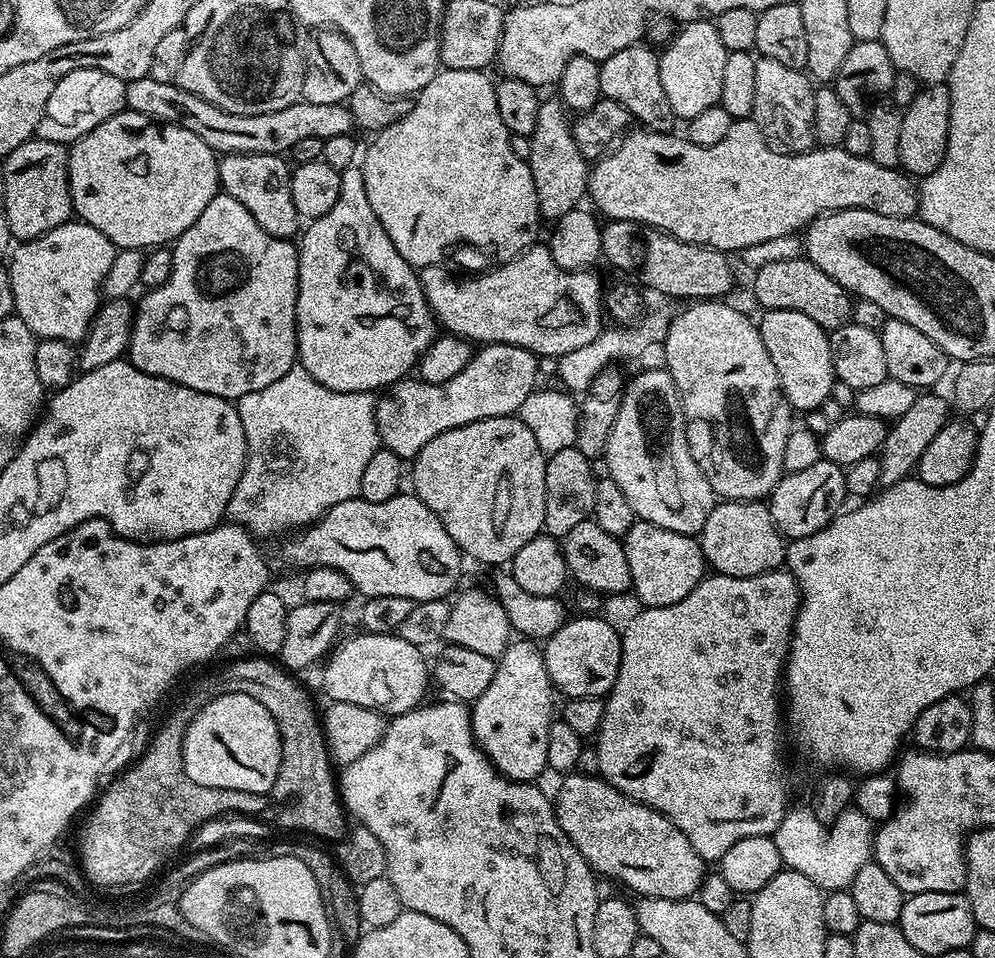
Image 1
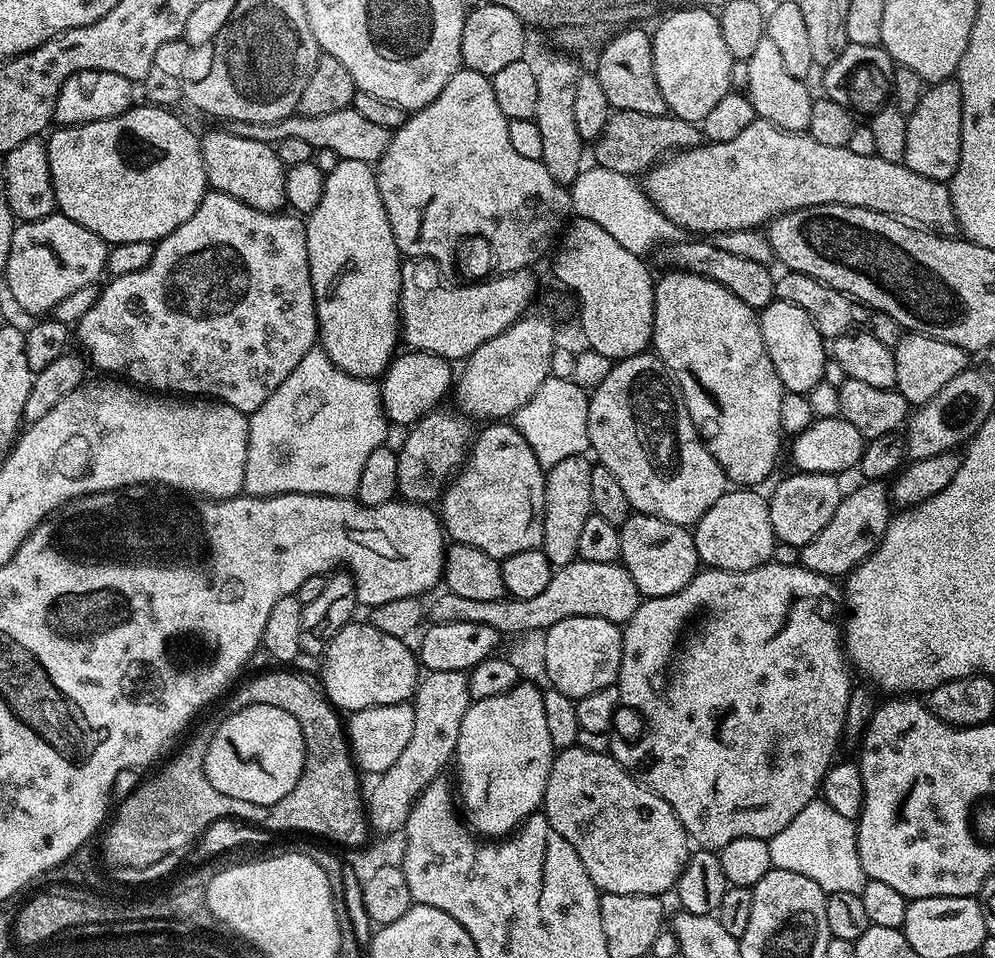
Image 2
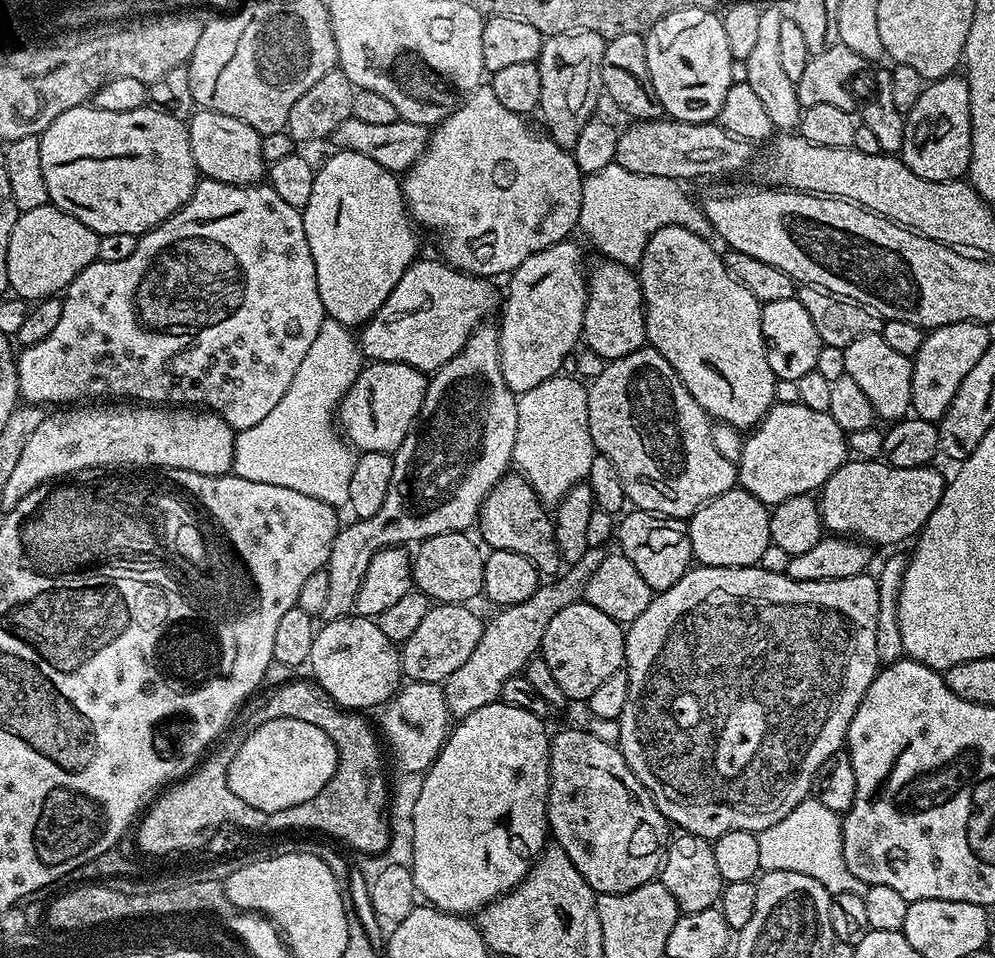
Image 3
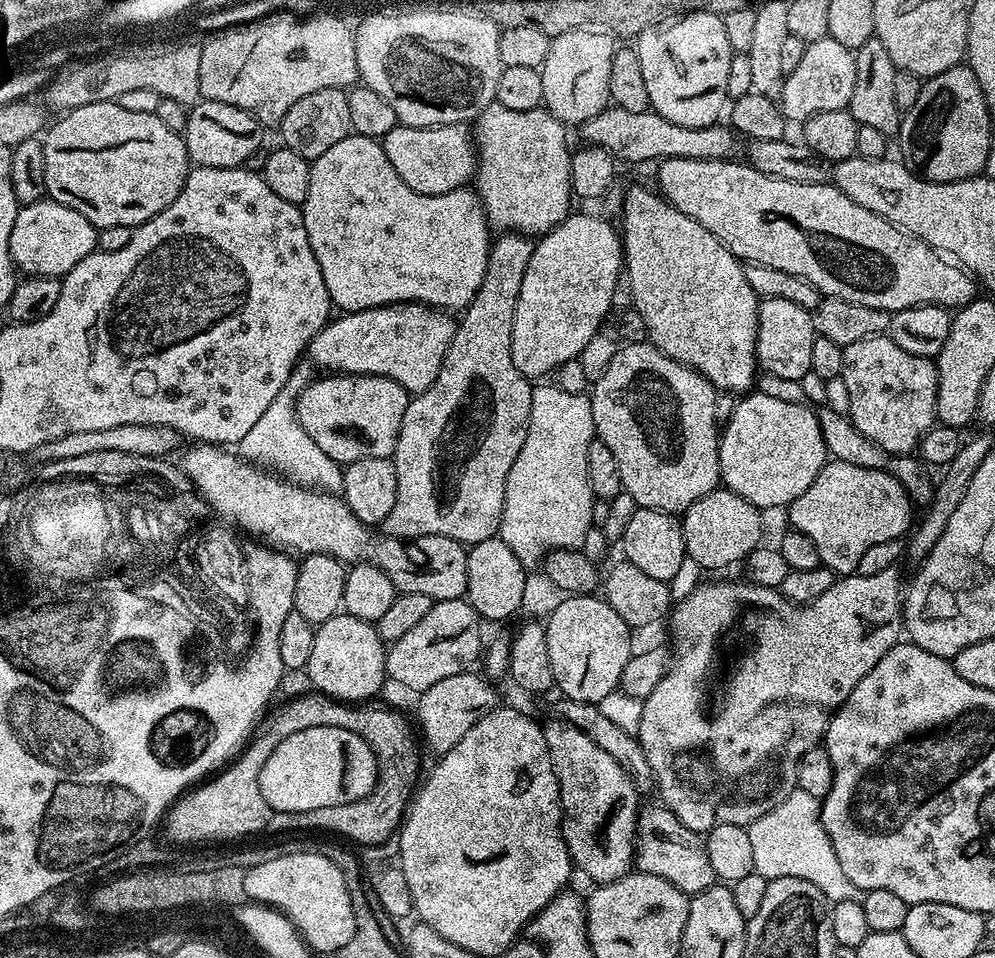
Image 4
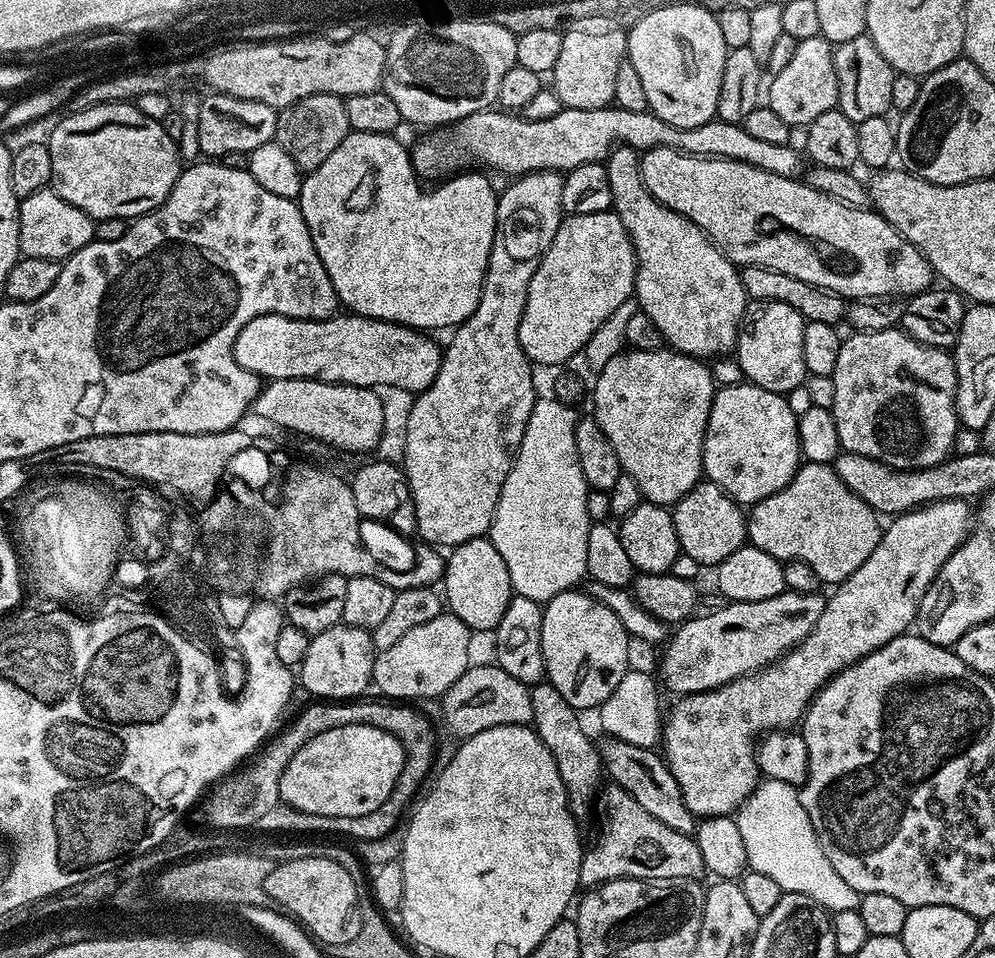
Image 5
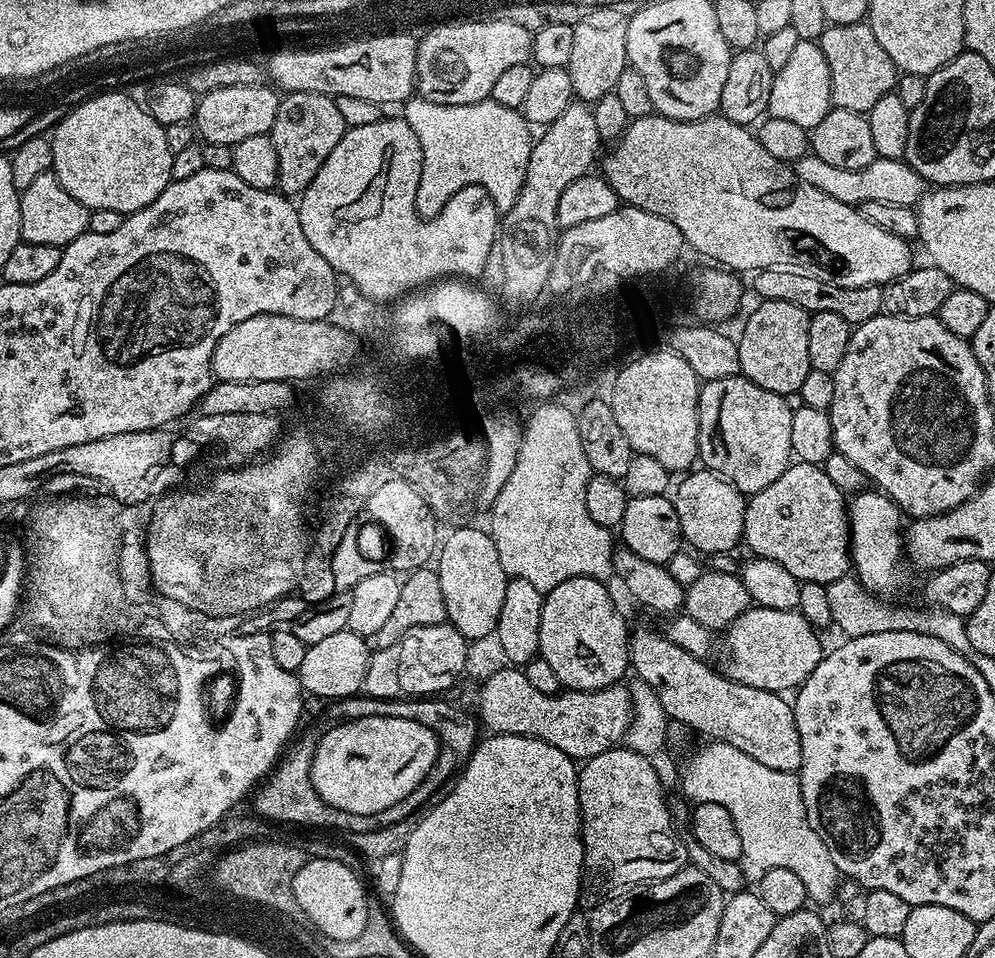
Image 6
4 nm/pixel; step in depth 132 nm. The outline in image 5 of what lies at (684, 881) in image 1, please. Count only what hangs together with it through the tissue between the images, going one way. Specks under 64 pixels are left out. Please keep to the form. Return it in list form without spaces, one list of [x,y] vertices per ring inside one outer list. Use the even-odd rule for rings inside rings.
[[[547,682],[531,685],[532,694],[532,722],[531,727],[536,729],[536,733],[542,738],[542,742],[546,746],[546,750],[550,750],[550,754],[554,758],[554,762],[558,766],[558,772],[562,774],[562,782],[566,786],[566,794],[568,795],[568,805],[572,807],[572,815],[577,818],[583,818],[588,811],[593,811],[594,801],[597,799],[598,793],[602,788],[602,761],[601,749],[592,745],[592,740],[586,733],[580,729],[580,720],[577,709],[570,706],[570,702],[566,702],[566,698],[562,698],[562,694],[558,694],[558,690],[554,690],[554,686]]]

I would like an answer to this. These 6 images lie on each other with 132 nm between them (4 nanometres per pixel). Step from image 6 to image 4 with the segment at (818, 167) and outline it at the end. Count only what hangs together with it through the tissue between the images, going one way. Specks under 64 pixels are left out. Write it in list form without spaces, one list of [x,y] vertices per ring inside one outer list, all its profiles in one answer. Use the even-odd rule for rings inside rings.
[[[615,106],[602,109],[594,118],[579,125],[578,132],[585,136],[587,143],[594,148],[604,148],[616,157],[617,161],[628,164],[644,164],[647,160],[653,162],[669,160],[670,158],[698,158],[699,160],[730,160],[737,154],[736,151],[742,143],[741,137],[727,123],[717,122],[705,128],[687,128],[670,122],[670,118],[662,118],[662,114],[651,110],[639,112],[638,110],[622,110]],[[397,123],[390,134],[382,137],[386,158],[398,170],[398,178],[418,194],[437,196],[463,188],[476,175],[478,149],[467,123],[443,124],[433,128],[415,128]]]

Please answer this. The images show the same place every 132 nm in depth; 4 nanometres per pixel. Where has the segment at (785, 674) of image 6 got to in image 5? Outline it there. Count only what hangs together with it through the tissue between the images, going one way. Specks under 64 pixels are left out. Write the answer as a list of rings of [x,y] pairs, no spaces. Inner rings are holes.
[[[785,590],[765,601],[728,602],[725,608],[716,608],[705,616],[693,615],[671,633],[660,660],[659,679],[664,688],[682,697],[751,676],[800,644],[817,625],[826,604],[823,593]]]

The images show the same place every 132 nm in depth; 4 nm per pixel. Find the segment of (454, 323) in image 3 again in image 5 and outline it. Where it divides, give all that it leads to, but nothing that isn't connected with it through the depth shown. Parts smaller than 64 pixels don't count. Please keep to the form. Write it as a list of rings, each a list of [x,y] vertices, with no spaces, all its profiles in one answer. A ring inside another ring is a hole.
[[[262,314],[242,326],[232,353],[238,366],[265,381],[324,380],[328,384],[349,384],[377,390],[384,386],[396,386],[419,394],[432,385],[440,369],[441,345],[436,345],[428,336],[431,335],[409,328],[406,324],[371,320],[368,316],[355,314],[337,314],[327,320],[299,320],[278,314]]]

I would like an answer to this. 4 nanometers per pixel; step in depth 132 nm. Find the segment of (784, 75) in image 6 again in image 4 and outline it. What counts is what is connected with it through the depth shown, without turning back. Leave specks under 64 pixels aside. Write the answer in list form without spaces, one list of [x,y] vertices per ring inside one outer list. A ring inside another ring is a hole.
[[[826,35],[818,42],[807,45],[796,69],[785,75],[778,103],[789,122],[803,122],[826,110],[845,110],[854,94],[855,78],[853,49],[842,46],[842,42],[834,42],[832,36]]]

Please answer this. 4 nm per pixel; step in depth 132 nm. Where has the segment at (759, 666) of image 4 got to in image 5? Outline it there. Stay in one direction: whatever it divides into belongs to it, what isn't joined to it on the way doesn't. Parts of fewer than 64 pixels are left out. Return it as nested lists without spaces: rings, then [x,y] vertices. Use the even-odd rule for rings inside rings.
[[[935,500],[932,504],[922,504],[919,508],[913,508],[911,512],[903,512],[902,515],[895,517],[891,521],[892,524],[883,529],[880,533],[880,541],[878,546],[874,546],[874,554],[870,554],[870,558],[866,558],[866,562],[862,562],[862,566],[858,570],[854,570],[854,574],[850,574],[850,578],[846,578],[841,584],[835,585],[836,592],[827,597],[825,610],[817,622],[817,625],[810,630],[810,634],[806,635],[800,644],[790,649],[786,655],[781,656],[779,660],[775,660],[772,664],[767,664],[765,668],[759,672],[753,672],[751,676],[743,676],[737,680],[732,680],[728,684],[723,684],[720,688],[715,688],[709,692],[694,692],[690,696],[679,697],[672,708],[672,713],[667,713],[666,719],[662,724],[662,749],[663,755],[666,757],[667,766],[673,772],[674,778],[677,779],[678,786],[681,788],[682,798],[689,811],[697,818],[707,818],[709,816],[732,816],[739,812],[740,807],[752,797],[758,785],[762,780],[760,765],[757,763],[758,738],[763,737],[769,732],[777,730],[788,730],[793,727],[792,724],[801,719],[804,713],[808,711],[808,705],[816,698],[817,692],[832,679],[833,676],[840,675],[845,668],[852,664],[857,664],[862,658],[866,658],[874,650],[878,650],[882,646],[886,646],[886,642],[890,642],[894,638],[905,635],[909,631],[908,628],[917,623],[920,615],[920,607],[922,606],[922,598],[926,594],[926,590],[930,590],[930,586],[934,582],[934,578],[938,574],[938,570],[942,570],[942,566],[948,561],[950,556],[956,550],[961,548],[964,540],[974,527],[974,508],[969,501],[966,500]]]

